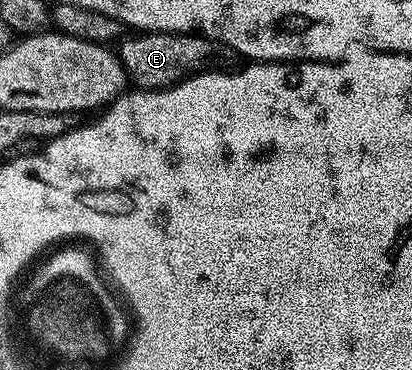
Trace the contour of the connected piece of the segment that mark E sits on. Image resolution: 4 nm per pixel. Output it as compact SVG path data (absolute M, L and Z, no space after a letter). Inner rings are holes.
M147 31L130 35L133 35L130 39L125 37L120 40L119 58L122 66L125 67L128 82L134 88L143 91L162 91L164 87L174 87L177 83L182 83L190 75L200 72L206 65L212 64L209 62L216 57L217 51L219 52L218 44L214 43L212 39L206 39L203 35L176 35L166 31Z

